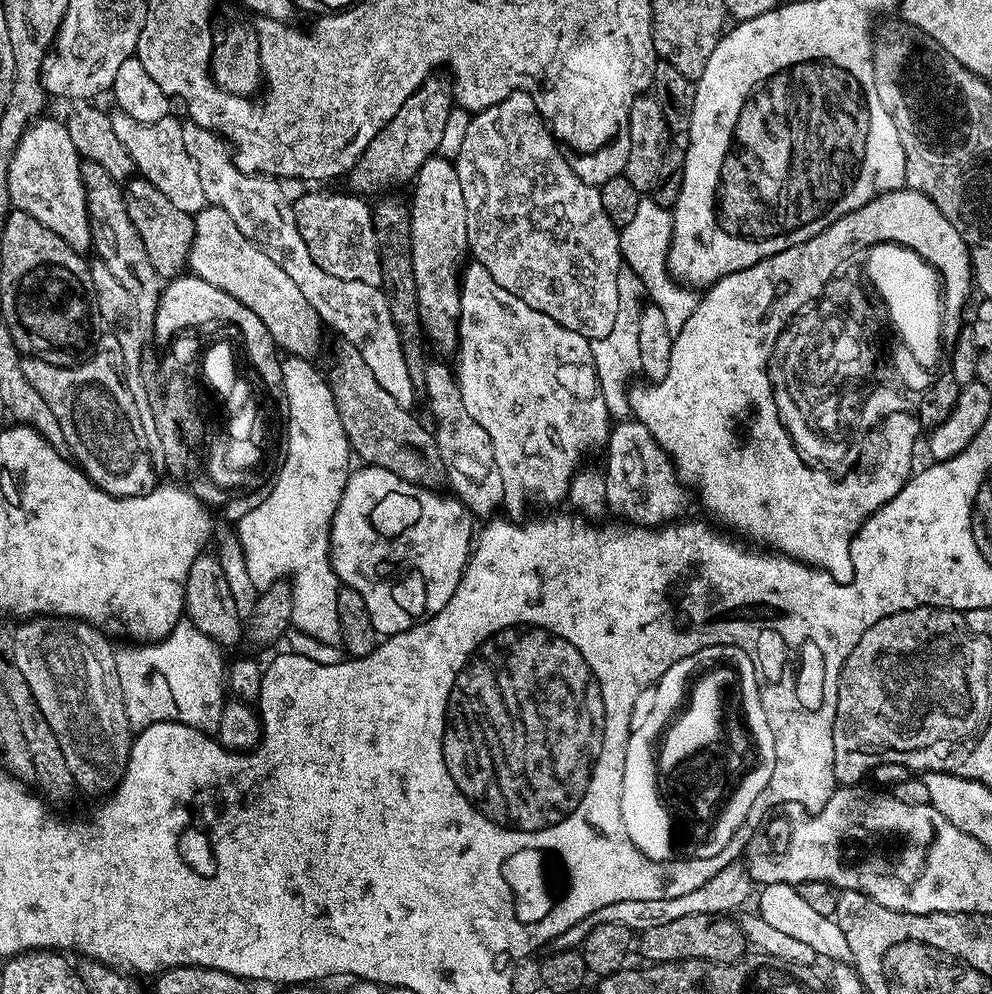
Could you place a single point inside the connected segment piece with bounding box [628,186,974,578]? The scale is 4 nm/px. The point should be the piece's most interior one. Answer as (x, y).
(731, 412)

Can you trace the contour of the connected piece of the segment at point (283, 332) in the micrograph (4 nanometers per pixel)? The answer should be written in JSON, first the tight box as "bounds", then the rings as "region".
{"bounds":[187,204,322,358],"region":[[[208,204],[195,213],[187,267],[191,275],[210,282],[254,310],[276,346],[293,352],[296,358],[315,357],[322,329],[320,315],[310,302],[306,302],[302,290],[294,286],[290,274],[286,274],[286,270],[282,270],[278,262],[273,262],[254,241],[246,238],[246,234],[234,226],[234,218],[230,218],[226,210]]]}

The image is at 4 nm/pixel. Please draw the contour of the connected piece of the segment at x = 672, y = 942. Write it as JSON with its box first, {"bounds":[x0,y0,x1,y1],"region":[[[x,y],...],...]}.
{"bounds":[638,914,746,964],"region":[[[686,914],[686,918],[674,918],[674,922],[665,922],[662,926],[654,926],[651,930],[639,933],[638,952],[645,956],[645,961],[654,964],[665,964],[671,960],[698,960],[708,964],[735,964],[746,949],[744,932],[739,923],[731,915],[711,916],[710,914]]]}

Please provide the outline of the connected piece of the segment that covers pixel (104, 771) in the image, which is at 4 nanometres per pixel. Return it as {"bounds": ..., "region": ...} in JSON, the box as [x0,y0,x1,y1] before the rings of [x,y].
{"bounds":[12,614,134,793],"region":[[[41,614],[25,619],[21,624],[24,625],[12,632],[14,662],[18,662],[18,670],[22,670],[46,722],[50,722],[54,734],[58,734],[58,743],[62,746],[62,754],[66,754],[66,766],[70,766],[70,774],[74,774],[77,785],[83,791],[85,788],[88,792],[111,793],[124,776],[128,752],[132,749],[134,739],[122,686],[118,682],[113,641],[93,624],[71,616]]]}

